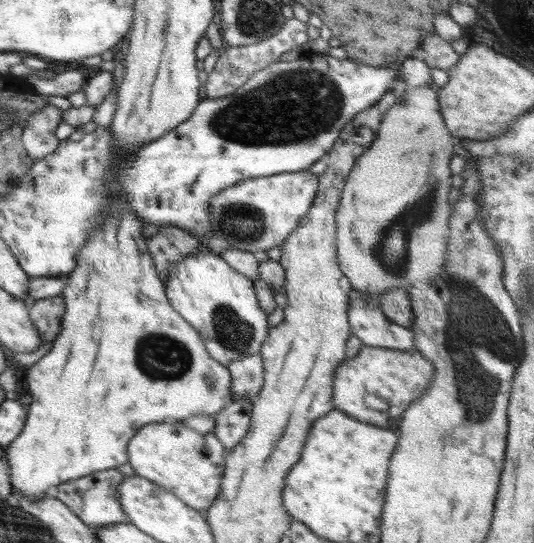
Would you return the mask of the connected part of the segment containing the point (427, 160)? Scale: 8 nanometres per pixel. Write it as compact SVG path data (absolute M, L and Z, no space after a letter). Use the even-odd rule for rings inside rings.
M406 86L402 99L398 99L391 109L388 109L382 123L377 131L376 140L356 159L354 168L347 176L342 198L340 199L336 212L336 238L337 238L337 259L341 272L348 278L352 289L362 291L364 295L372 298L380 298L380 295L388 289L404 289L412 286L427 286L432 284L434 278L444 267L446 259L446 245L448 245L448 221L451 208L448 205L448 194L451 188L450 160L454 155L454 138L446 129L445 120L440 114L440 106L435 87L414 87Z

